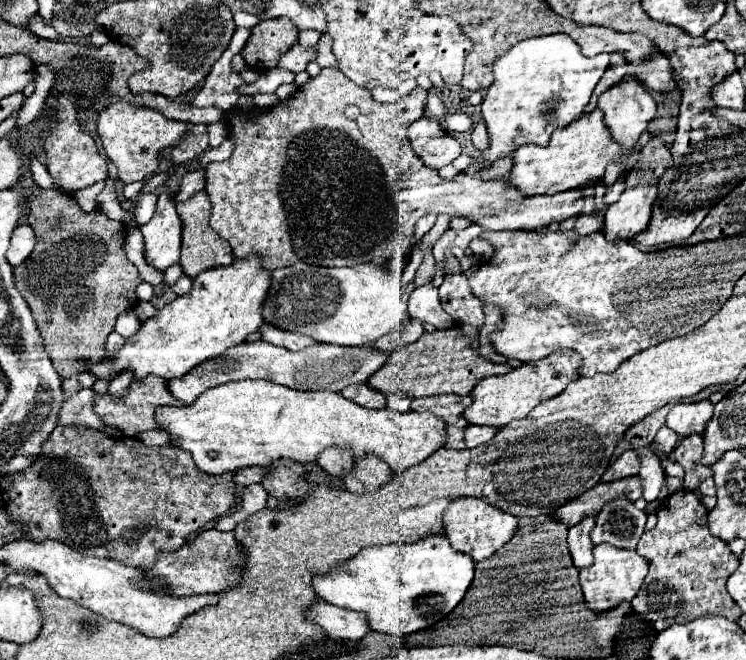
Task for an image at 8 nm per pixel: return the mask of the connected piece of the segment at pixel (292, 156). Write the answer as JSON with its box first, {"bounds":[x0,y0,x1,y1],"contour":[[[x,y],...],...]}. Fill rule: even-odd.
{"bounds":[204,68,584,270],"contour":[[[326,68],[316,78],[310,78],[306,84],[302,84],[288,100],[282,100],[276,106],[266,108],[256,118],[248,112],[236,112],[228,120],[228,114],[226,114],[224,122],[228,126],[230,138],[234,140],[234,152],[226,162],[214,162],[206,168],[206,188],[204,190],[206,190],[206,194],[210,198],[210,204],[212,204],[210,226],[224,240],[230,242],[236,258],[246,258],[248,254],[258,254],[264,262],[262,268],[274,270],[274,268],[292,266],[298,260],[308,262],[308,264],[316,264],[316,266],[356,266],[356,264],[366,264],[366,262],[372,262],[372,260],[378,260],[378,258],[386,260],[392,254],[402,254],[404,256],[410,250],[408,238],[412,236],[412,226],[416,224],[418,218],[422,218],[424,214],[430,214],[430,212],[434,212],[434,214],[444,214],[446,212],[446,214],[452,214],[452,216],[462,214],[462,216],[471,218],[486,230],[540,230],[542,226],[548,226],[552,222],[562,222],[566,218],[580,216],[582,206],[584,206],[582,188],[566,190],[566,192],[554,194],[554,196],[522,196],[522,192],[518,192],[518,188],[514,188],[501,180],[482,181],[468,178],[468,176],[456,176],[452,180],[444,180],[444,178],[438,176],[438,172],[426,168],[426,164],[422,164],[422,160],[412,150],[410,138],[408,138],[410,124],[416,122],[418,118],[422,118],[422,114],[424,114],[426,96],[428,96],[428,92],[418,86],[410,94],[402,96],[398,102],[380,104],[372,98],[368,88],[362,88],[362,86],[354,84],[340,70]]]}

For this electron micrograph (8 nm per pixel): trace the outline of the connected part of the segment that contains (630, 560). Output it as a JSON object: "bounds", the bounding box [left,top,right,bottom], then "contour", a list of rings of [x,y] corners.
{"bounds":[580,544,648,612],"contour":[[[600,544],[594,548],[594,564],[590,568],[580,570],[580,586],[584,592],[586,606],[592,612],[606,612],[616,608],[620,602],[630,602],[648,572],[646,560],[636,552],[636,550],[620,550],[610,544]]]}

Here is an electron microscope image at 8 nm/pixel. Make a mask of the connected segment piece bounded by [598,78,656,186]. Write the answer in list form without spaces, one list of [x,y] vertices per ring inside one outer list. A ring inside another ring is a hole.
[[[636,78],[632,80],[622,80],[620,84],[612,86],[610,90],[606,90],[600,100],[598,100],[598,108],[604,112],[604,118],[606,118],[606,126],[610,128],[614,140],[628,150],[626,156],[622,156],[622,160],[618,164],[610,164],[608,170],[606,170],[606,176],[604,176],[604,186],[612,186],[618,178],[622,178],[622,168],[630,156],[630,150],[634,148],[634,144],[638,142],[640,134],[648,128],[648,122],[654,120],[656,116],[656,102],[652,98],[652,94],[648,92],[648,88],[642,88],[642,84],[638,84]]]

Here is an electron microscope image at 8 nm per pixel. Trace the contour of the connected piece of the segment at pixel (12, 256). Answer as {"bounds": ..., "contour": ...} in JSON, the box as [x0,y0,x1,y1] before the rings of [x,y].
{"bounds":[6,224,36,266],"contour":[[[20,224],[18,228],[14,228],[12,236],[10,236],[10,248],[6,252],[6,260],[10,266],[18,266],[22,264],[30,252],[34,250],[36,246],[36,238],[34,238],[34,232],[28,224]]]}

